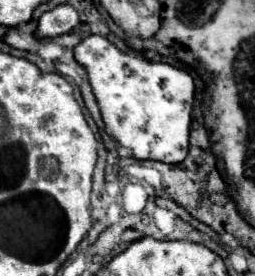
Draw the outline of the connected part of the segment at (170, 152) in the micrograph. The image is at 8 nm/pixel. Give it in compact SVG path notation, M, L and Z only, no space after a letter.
M87 36L75 46L75 60L87 70L93 94L97 98L105 132L123 148L129 148L137 160L159 160L165 164L179 164L189 152L189 126L195 96L195 84L189 72L163 62L151 62L141 56L121 52L103 36Z

